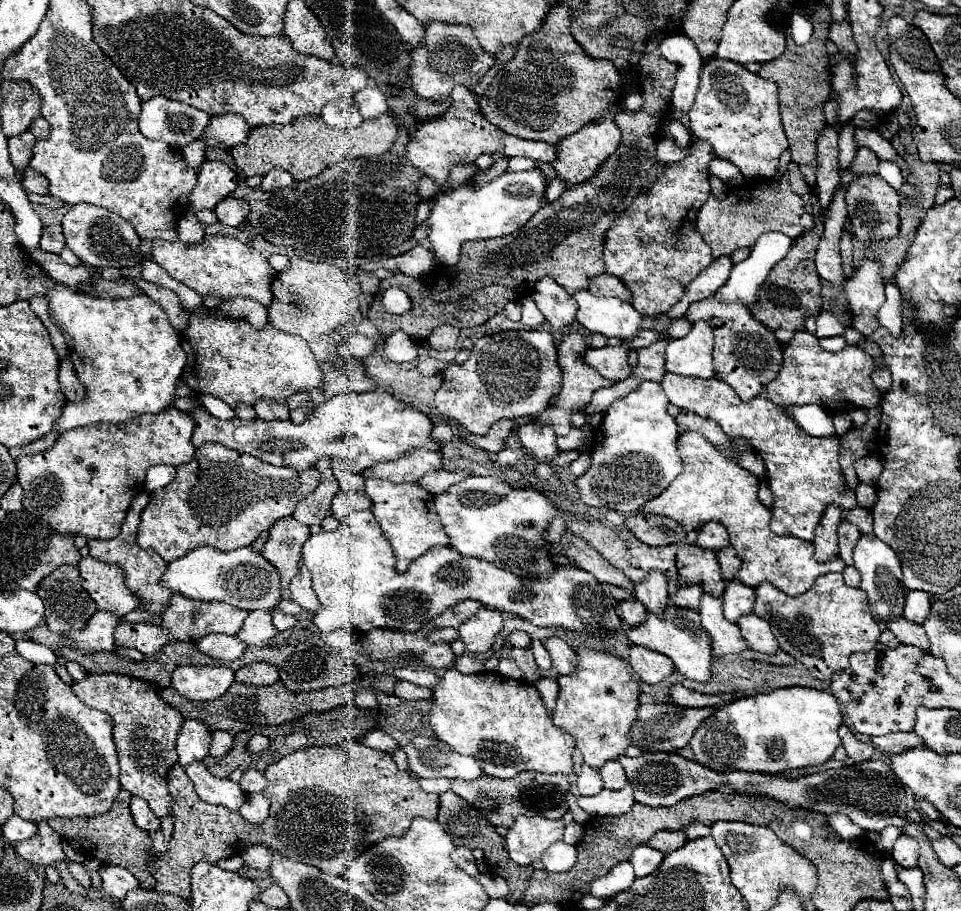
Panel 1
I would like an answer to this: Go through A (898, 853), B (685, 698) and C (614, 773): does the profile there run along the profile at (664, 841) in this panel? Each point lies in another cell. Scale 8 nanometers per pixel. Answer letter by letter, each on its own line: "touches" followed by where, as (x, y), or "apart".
A: apart
B: apart
C: apart

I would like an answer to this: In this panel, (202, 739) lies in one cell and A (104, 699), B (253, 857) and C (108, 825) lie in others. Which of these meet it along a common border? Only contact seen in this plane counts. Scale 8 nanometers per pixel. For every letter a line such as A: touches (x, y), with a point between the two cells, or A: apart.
A: touches (176, 740)
B: apart
C: apart

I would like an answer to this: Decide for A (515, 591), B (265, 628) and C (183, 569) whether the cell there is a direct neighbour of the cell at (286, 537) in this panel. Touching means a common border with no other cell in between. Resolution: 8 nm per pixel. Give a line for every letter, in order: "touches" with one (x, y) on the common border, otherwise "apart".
A: touches (302, 546)
B: apart
C: touches (276, 571)

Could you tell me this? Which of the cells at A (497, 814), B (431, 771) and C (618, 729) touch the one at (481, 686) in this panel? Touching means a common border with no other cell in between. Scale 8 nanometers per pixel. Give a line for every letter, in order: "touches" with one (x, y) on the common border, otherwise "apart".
A: touches (528, 771)
B: touches (461, 753)
C: touches (563, 730)

